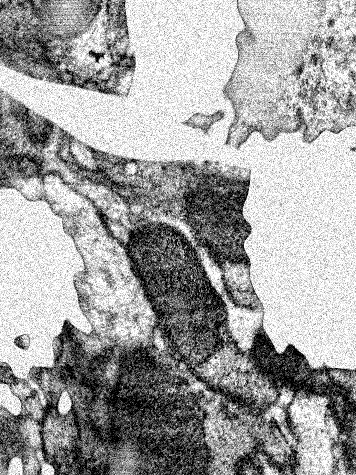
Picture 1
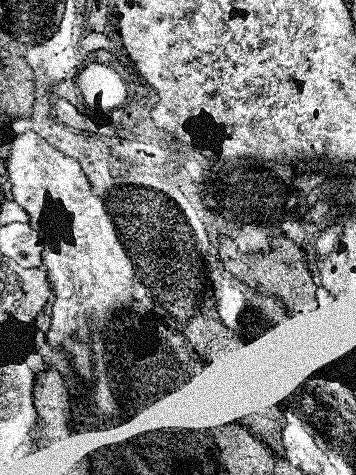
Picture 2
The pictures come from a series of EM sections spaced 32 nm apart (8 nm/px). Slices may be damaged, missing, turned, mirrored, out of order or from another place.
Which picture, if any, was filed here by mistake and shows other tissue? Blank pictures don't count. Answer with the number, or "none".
none

